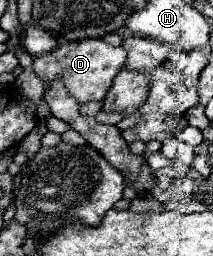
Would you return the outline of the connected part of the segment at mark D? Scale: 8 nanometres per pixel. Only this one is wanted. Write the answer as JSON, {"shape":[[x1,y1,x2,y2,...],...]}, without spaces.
{"shape":[[88,39,88,41,64,43,44,55,38,55,34,59,34,71,38,77,44,79,44,83,50,83,54,77,62,77,70,95,82,105,88,101,104,99,106,91,112,85,112,79,124,67,124,61,126,61,126,51,122,47,108,45,102,39]]}

